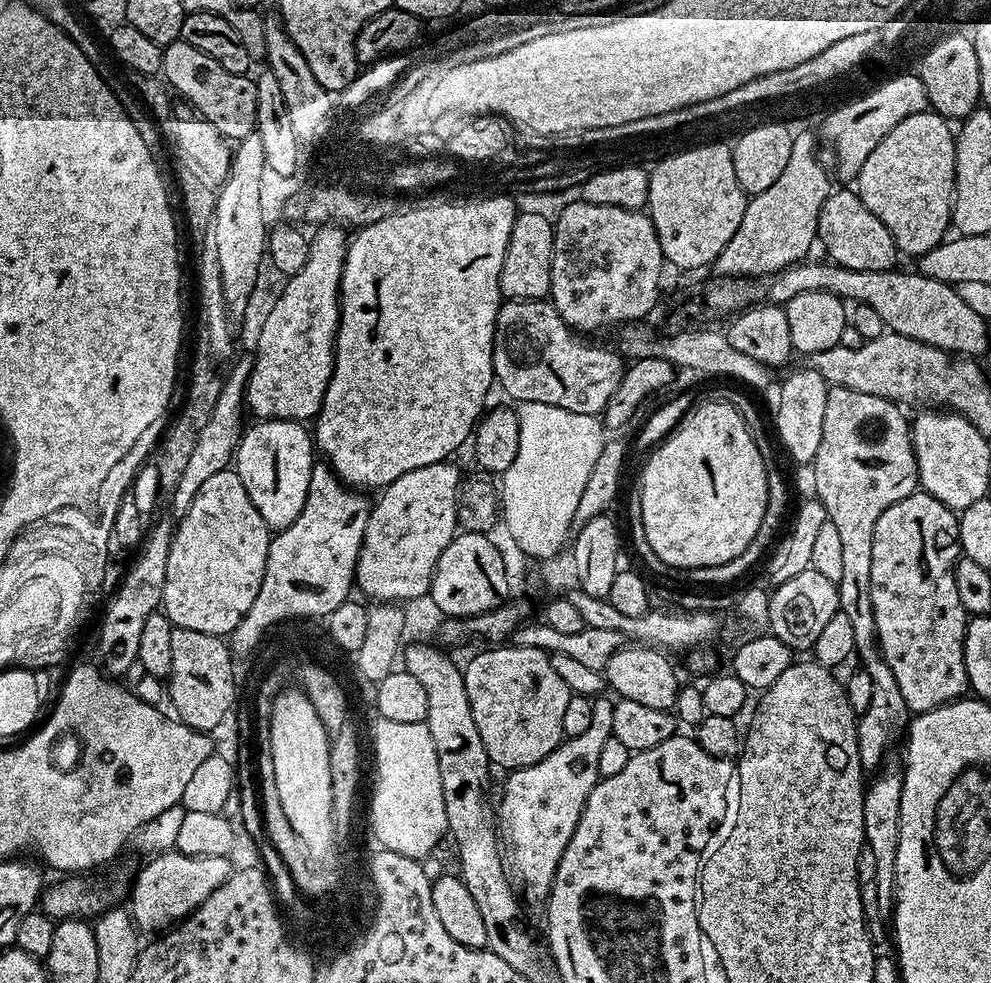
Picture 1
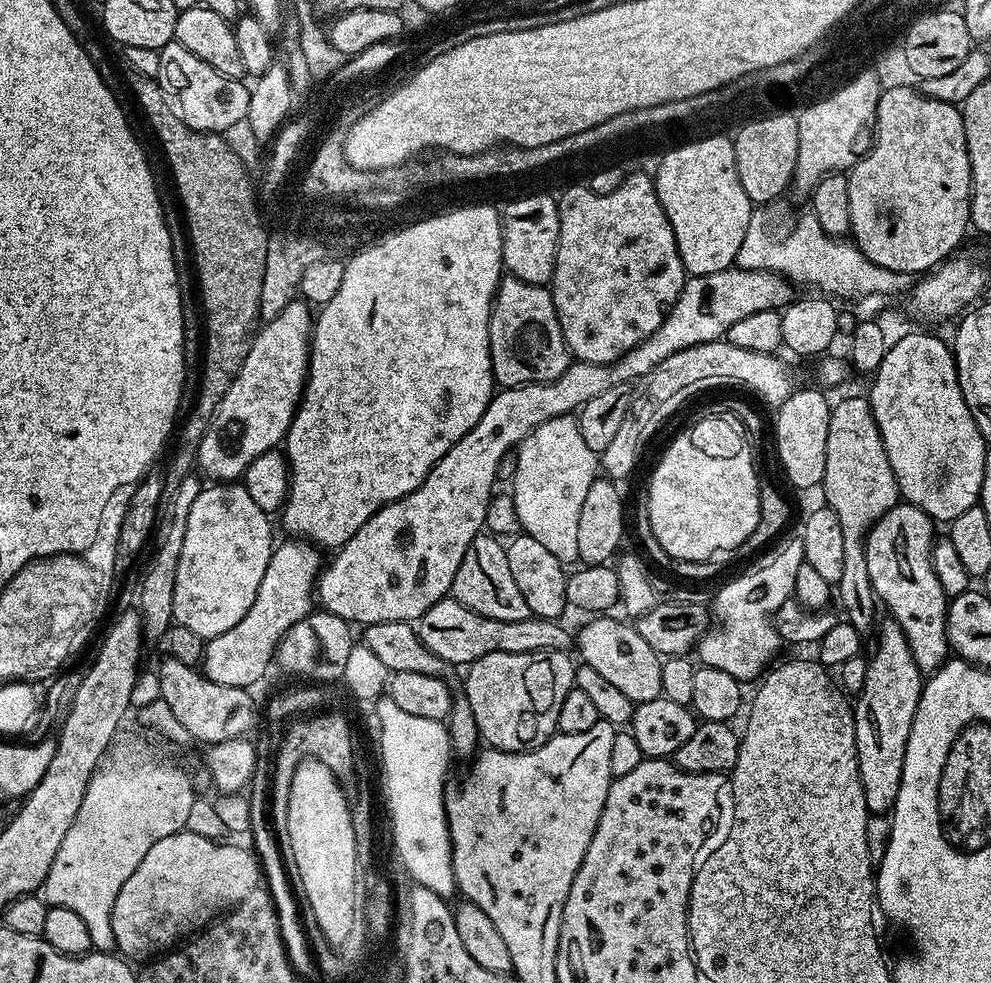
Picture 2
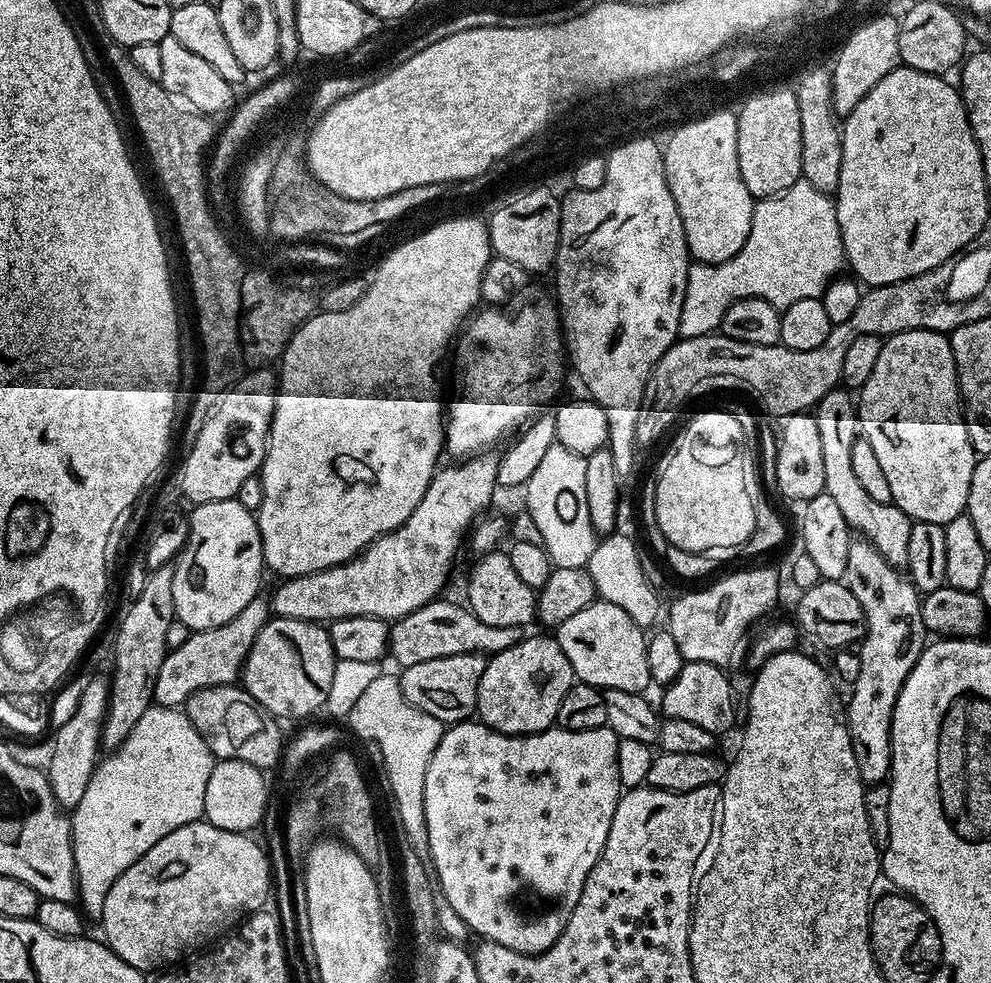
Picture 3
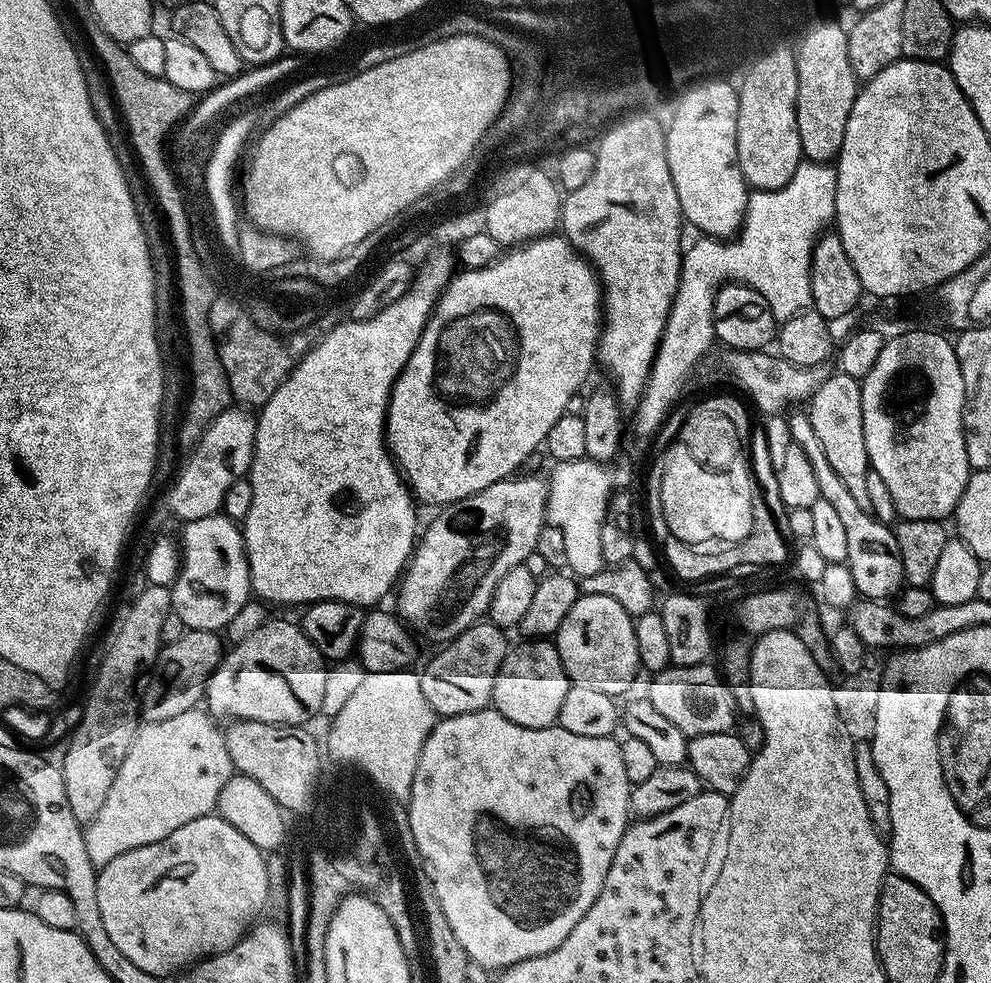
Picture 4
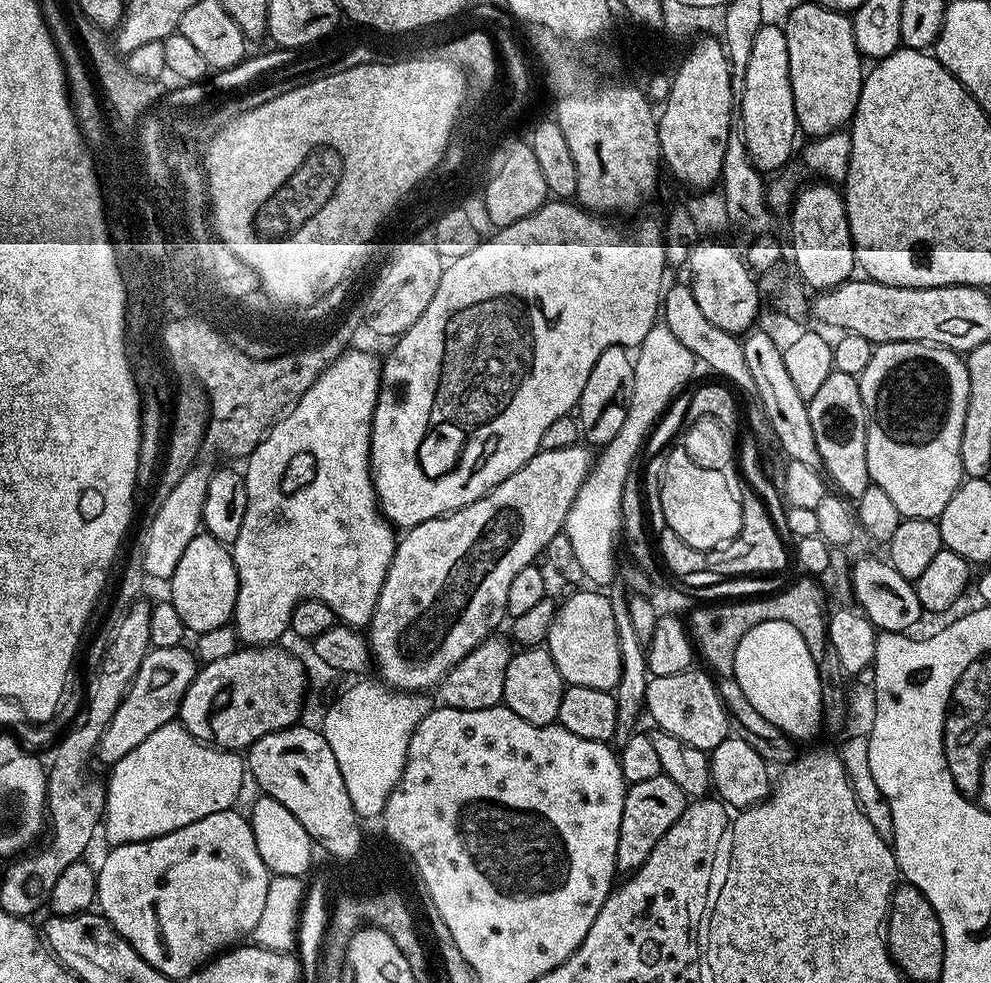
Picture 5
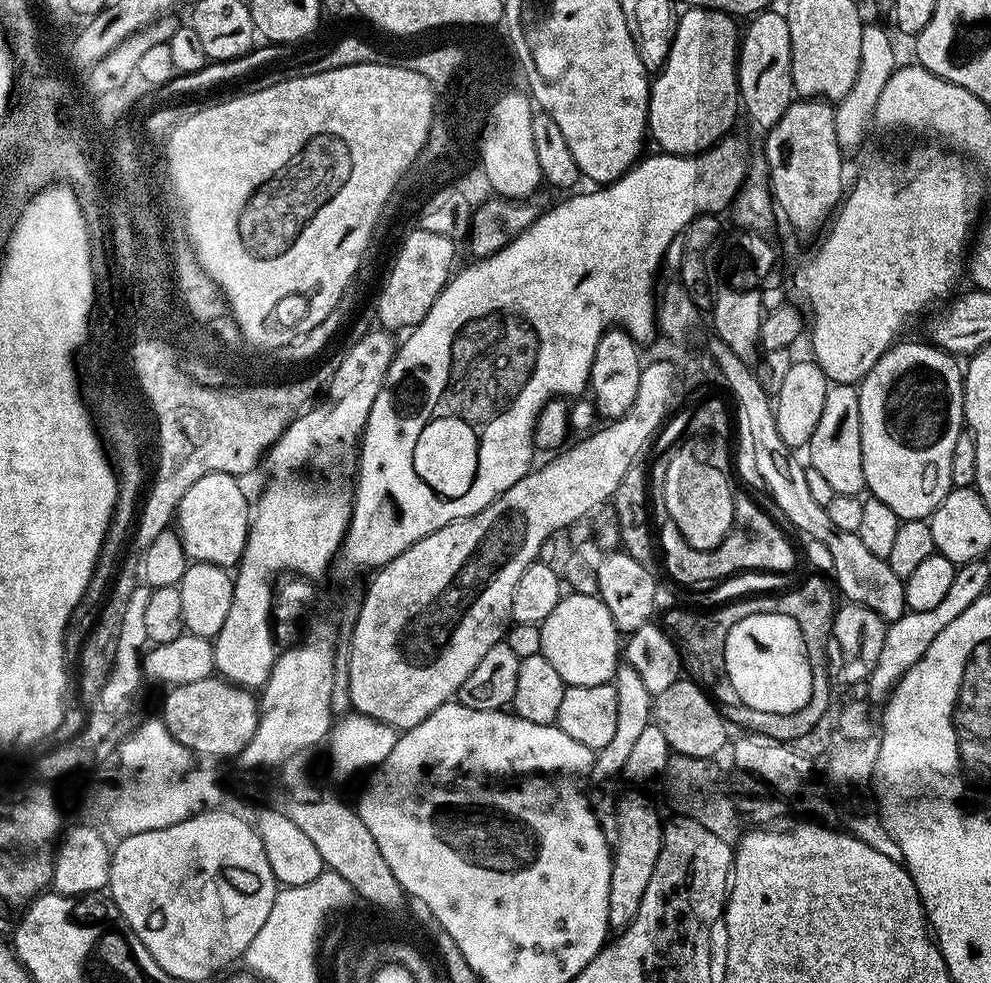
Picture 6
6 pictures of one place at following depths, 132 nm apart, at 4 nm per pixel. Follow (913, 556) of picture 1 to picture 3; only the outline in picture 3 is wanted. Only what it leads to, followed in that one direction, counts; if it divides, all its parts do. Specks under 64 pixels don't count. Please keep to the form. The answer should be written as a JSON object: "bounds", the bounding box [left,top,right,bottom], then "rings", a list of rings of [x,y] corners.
{"bounds":[814,390,914,569],"rings":[[[844,390],[827,392],[814,409],[818,426],[819,441],[822,442],[823,473],[825,474],[824,491],[834,498],[838,510],[842,510],[842,518],[846,518],[849,529],[868,540],[895,568],[903,569],[908,563],[908,547],[910,530],[914,521],[901,510],[897,504],[874,502],[866,489],[859,484],[854,470],[850,466],[850,450],[853,440],[858,436],[858,408]]]}

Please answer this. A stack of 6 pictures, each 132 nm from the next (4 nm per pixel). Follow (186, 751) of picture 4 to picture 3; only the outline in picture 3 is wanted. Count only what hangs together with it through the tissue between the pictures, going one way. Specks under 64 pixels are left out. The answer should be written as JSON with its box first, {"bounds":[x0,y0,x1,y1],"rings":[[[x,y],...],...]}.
{"bounds":[71,706,214,918],"rings":[[[153,706],[134,722],[134,730],[111,753],[109,760],[101,759],[92,781],[88,783],[82,802],[71,813],[72,849],[76,859],[76,887],[78,900],[89,917],[98,918],[104,909],[106,894],[114,882],[138,858],[150,850],[166,834],[187,824],[195,824],[205,815],[204,795],[210,782],[214,757],[210,746],[194,730],[187,711],[180,708]]]}

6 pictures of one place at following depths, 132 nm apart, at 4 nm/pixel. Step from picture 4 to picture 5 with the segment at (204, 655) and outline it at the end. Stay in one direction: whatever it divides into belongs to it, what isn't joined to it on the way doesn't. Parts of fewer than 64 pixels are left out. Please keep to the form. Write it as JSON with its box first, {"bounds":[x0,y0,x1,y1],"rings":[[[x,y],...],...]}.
{"bounds":[96,647,198,766],"rings":[[[187,647],[178,648],[152,648],[138,666],[138,674],[132,679],[130,690],[126,698],[122,698],[122,706],[114,710],[114,718],[106,726],[106,730],[100,739],[100,745],[96,747],[96,756],[105,766],[117,764],[134,746],[146,742],[154,730],[173,723],[179,717],[180,703],[183,696],[198,671],[198,660]]]}

